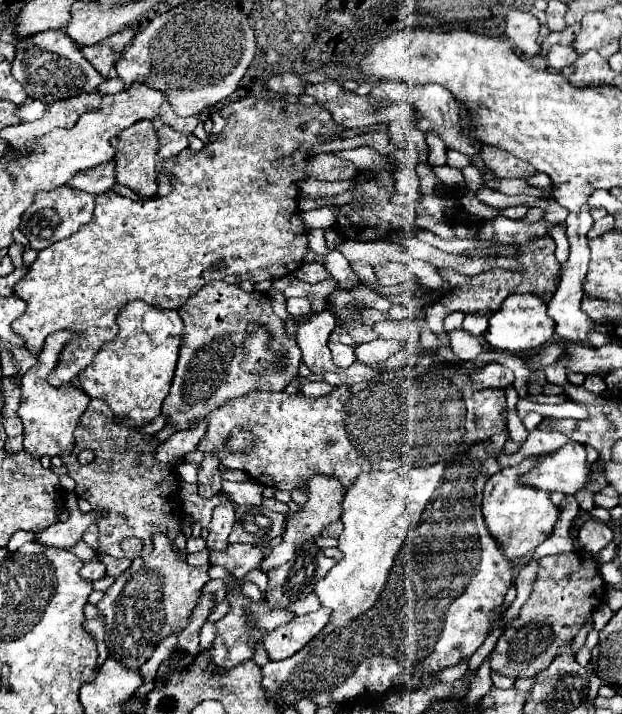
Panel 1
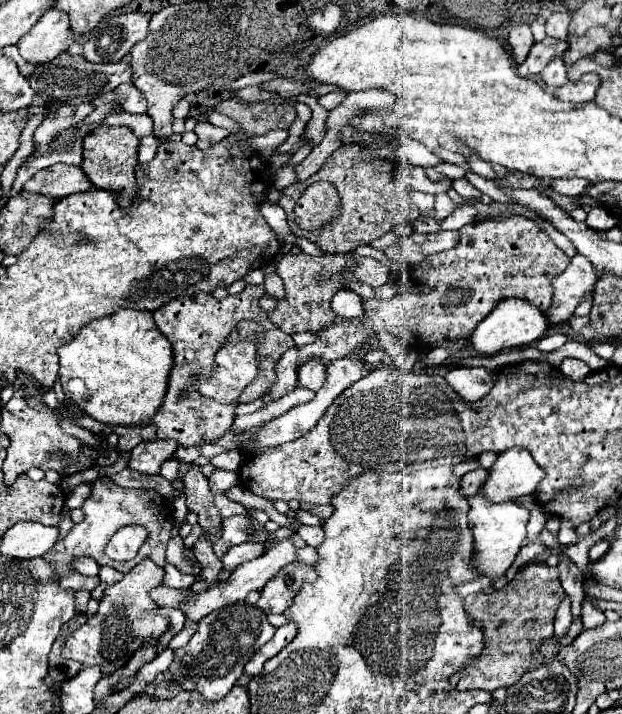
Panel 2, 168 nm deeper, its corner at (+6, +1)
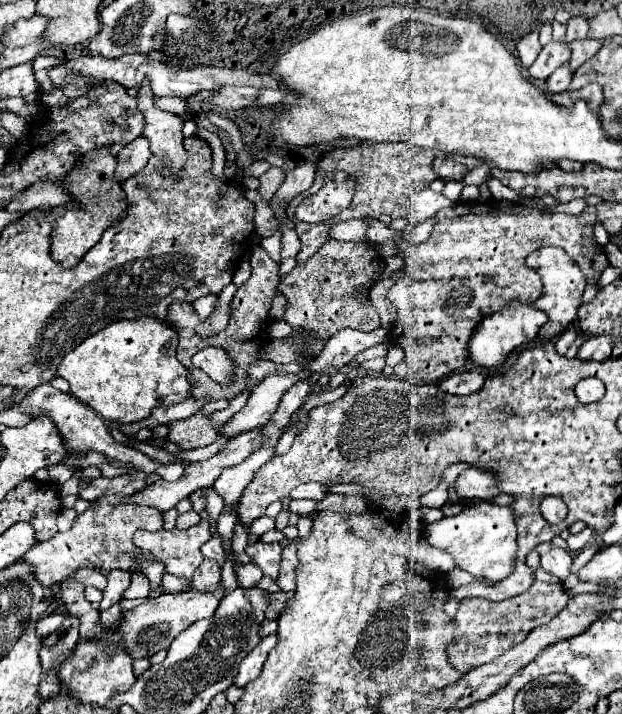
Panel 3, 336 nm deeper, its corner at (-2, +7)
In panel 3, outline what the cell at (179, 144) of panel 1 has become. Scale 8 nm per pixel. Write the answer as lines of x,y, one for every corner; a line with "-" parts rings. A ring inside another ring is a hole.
135,138
131,144
125,146
125,150
117,156
117,174
115,178
119,182
125,182
127,178
135,176
137,172
141,172
147,164
147,160
151,158
151,152
149,152
149,142
145,138

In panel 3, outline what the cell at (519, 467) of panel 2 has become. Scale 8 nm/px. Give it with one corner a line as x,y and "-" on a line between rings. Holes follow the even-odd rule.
477,468
463,470
455,480
457,496
461,502
465,500
491,500
495,494
499,494
497,482
487,472
481,472

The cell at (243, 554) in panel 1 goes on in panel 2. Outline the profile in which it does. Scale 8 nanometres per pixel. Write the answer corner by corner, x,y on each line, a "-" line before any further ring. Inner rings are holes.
247,542
247,544
239,544
239,546
233,546
229,548
229,552
223,556
223,568
227,572
233,572
239,564
247,562
247,560
253,560
257,558
259,554
265,552
265,546
263,544
253,544
253,542

